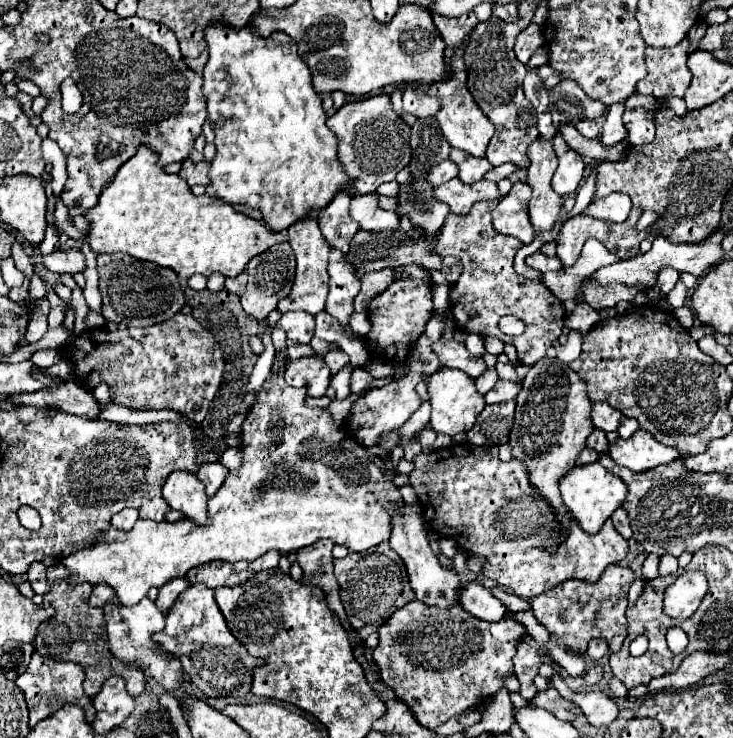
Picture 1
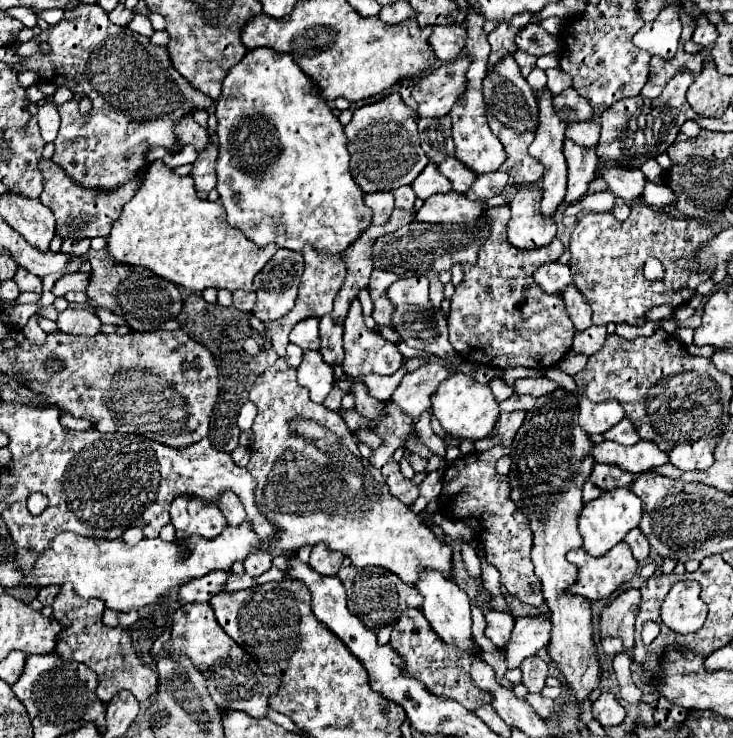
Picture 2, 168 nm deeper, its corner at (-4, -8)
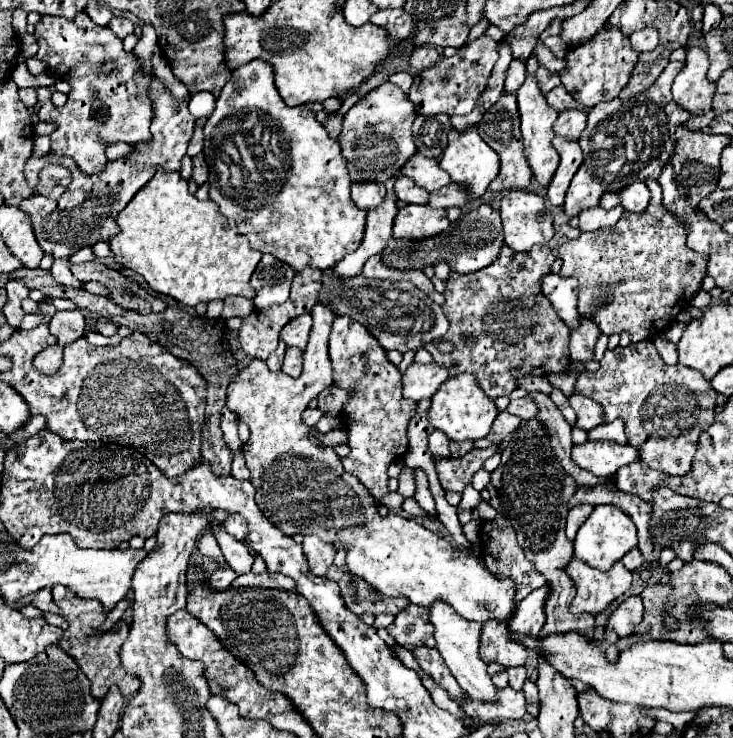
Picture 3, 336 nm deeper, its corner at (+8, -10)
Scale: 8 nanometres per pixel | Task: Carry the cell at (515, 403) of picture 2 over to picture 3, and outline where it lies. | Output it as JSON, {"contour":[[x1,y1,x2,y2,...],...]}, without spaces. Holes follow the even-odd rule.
{"contour":[[522,397,522,399,510,401,510,405,508,405,508,413,518,415,522,421,526,421,526,419,536,417,538,407,536,407,536,403,534,403,530,397]]}

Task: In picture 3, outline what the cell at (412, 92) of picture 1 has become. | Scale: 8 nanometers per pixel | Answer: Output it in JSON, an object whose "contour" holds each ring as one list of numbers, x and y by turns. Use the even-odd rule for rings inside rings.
{"contour":[[482,35,466,43,454,57,444,57,436,65,420,71,408,91,408,99,414,103,418,115,464,115,472,111,480,91,486,87,488,75,498,59,496,41]]}

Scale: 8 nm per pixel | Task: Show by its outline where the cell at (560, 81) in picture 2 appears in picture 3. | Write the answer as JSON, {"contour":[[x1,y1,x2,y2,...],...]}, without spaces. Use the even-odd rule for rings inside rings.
{"contour":[[538,67,536,71,536,81,540,91,546,95,548,91,552,91,556,85,560,85,560,77,556,73,550,73,546,67]]}

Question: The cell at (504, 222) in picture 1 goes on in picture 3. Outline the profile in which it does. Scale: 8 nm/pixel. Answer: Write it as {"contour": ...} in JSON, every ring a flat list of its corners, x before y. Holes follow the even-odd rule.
{"contour":[[526,189,508,191,500,201,500,217,504,227,504,243,514,251,530,251,534,245,546,245,552,235,552,213,546,209,546,201,540,195,534,195]]}

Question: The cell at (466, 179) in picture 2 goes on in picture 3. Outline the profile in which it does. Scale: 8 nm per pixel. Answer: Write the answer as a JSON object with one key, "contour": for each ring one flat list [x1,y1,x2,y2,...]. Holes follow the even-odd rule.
{"contour":[[416,153,406,163,402,175,412,177,426,191,436,191,436,189,440,189,440,187,450,183,450,175,438,165,438,161,430,159,430,157,424,157,420,153]]}

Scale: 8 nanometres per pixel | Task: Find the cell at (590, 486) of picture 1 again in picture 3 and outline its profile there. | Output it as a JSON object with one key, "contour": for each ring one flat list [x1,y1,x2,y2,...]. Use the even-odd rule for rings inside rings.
{"contour":[[596,505,590,517,582,523,582,527,576,533,574,557,588,563,590,567,606,571,608,567,612,567,612,563,620,561,636,543,638,543,636,525,632,523,630,515,626,515,616,505]]}

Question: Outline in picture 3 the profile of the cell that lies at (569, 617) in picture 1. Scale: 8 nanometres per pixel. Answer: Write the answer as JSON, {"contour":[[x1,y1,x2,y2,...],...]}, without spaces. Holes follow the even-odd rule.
{"contour":[[638,595,636,597,628,597,616,607,616,611,610,613,606,629,608,631,616,631,620,637,628,637,628,635,632,635,634,627,640,623,642,611,644,611,642,599]]}

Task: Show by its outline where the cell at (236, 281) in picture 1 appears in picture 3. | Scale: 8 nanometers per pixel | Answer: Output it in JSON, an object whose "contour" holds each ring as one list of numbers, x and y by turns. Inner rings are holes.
{"contour":[[230,297,230,299,224,299,224,311,222,311,222,317,224,319,230,319,234,315,246,319,250,313,252,313,252,301,250,299,244,299,244,297]]}

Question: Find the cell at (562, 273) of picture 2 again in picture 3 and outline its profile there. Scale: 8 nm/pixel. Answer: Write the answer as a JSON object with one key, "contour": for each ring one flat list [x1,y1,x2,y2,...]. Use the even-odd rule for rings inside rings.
{"contour":[[548,273,542,277,542,295,552,303,560,319,572,329,576,327,576,297,578,297,578,281,574,277,562,277,556,273]]}

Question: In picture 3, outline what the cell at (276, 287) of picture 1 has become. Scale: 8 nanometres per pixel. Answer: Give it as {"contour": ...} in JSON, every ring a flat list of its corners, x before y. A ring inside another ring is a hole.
{"contour":[[262,255,250,279,250,285,256,291,256,297,252,299,254,307,266,309,272,305,286,303,292,277,294,277,294,269,288,267,288,263,282,263,272,255]]}

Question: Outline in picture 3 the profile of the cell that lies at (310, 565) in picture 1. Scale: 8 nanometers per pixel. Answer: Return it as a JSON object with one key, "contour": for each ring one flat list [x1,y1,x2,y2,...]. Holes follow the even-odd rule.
{"contour":[[316,535,304,537,302,547,304,547,304,555,308,559,310,573,314,573,314,575,326,575,328,567,334,561,336,549,332,545,328,545,328,543,324,543,322,539,318,539]]}

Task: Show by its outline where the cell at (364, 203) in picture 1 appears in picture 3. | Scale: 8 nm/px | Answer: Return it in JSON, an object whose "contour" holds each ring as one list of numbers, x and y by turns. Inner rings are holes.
{"contour":[[382,183,352,185,352,201,356,203,358,209,364,209,364,211,378,207,384,201,384,193,386,193,386,189]]}

